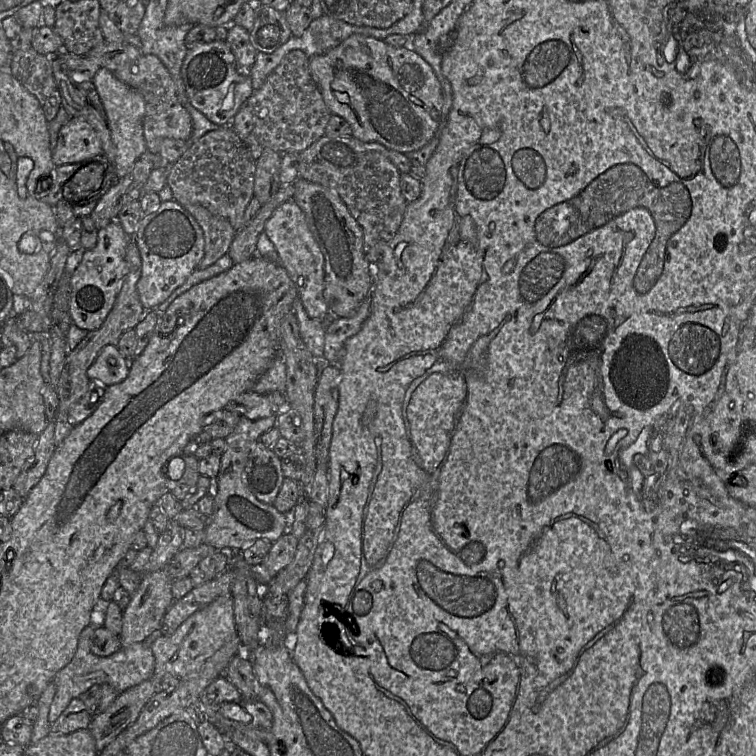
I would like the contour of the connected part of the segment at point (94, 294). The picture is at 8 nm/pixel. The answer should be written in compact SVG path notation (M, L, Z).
M118 220L98 230L97 243L92 249L84 250L82 258L71 275L71 299L69 311L74 325L87 332L96 330L105 321L114 306L122 282L127 274L126 247L129 237Z

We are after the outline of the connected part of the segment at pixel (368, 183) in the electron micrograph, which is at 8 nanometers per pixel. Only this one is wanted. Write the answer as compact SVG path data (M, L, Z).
M322 136L299 153L299 178L320 184L337 192L363 230L363 252L371 264L376 264L387 244L395 237L408 202L401 193L398 168L390 161L389 150L376 142L362 142L353 136Z

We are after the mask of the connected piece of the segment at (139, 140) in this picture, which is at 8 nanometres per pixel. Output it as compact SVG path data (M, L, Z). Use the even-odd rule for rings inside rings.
M101 67L92 81L99 94L110 129L111 140L115 148L113 171L119 180L131 170L135 162L147 151L143 132L145 101L138 90L120 81L114 72L107 68Z

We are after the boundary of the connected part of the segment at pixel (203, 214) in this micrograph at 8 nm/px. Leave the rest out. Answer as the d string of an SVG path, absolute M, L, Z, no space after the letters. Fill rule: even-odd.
M188 204L182 206L195 218L203 231L204 256L197 265L197 269L205 269L228 253L237 232L227 219L213 215L201 205Z

